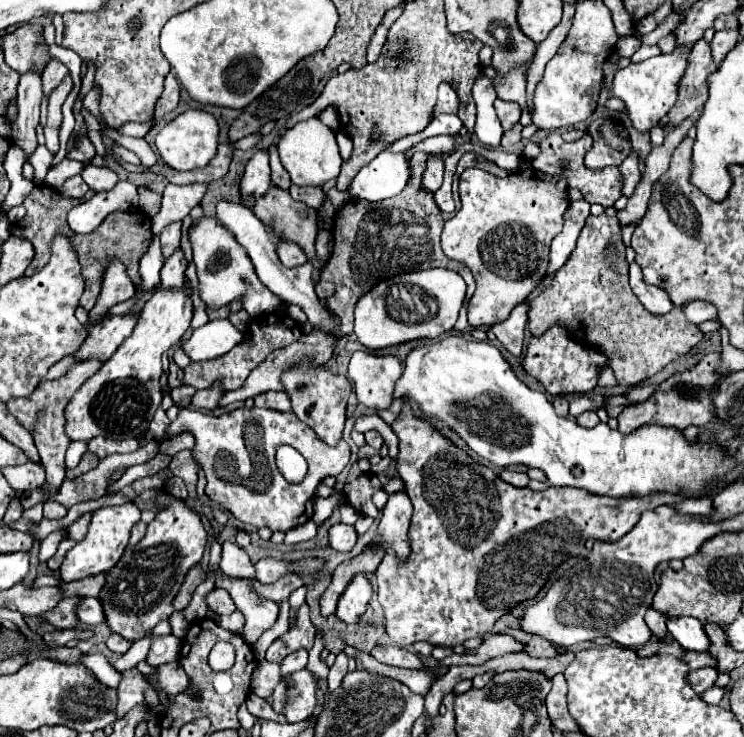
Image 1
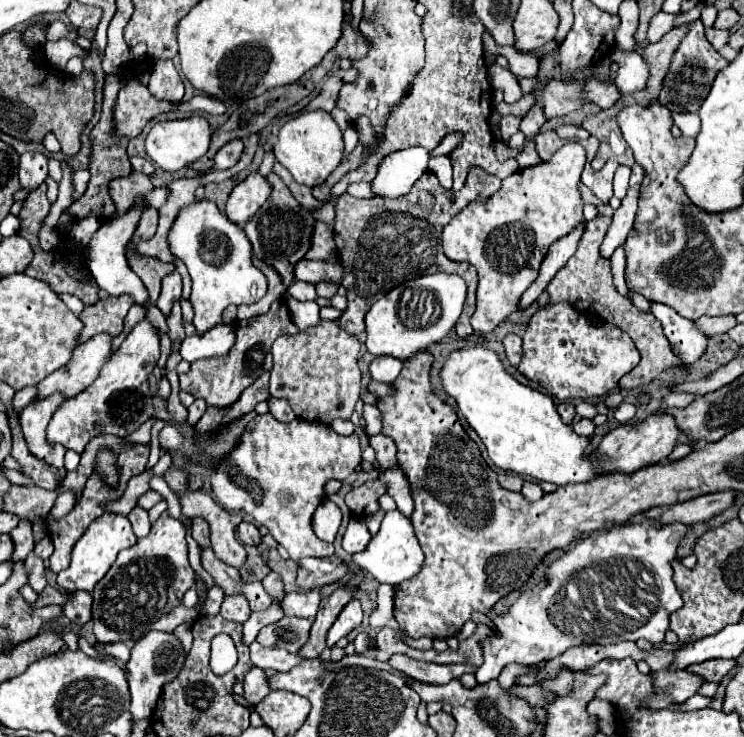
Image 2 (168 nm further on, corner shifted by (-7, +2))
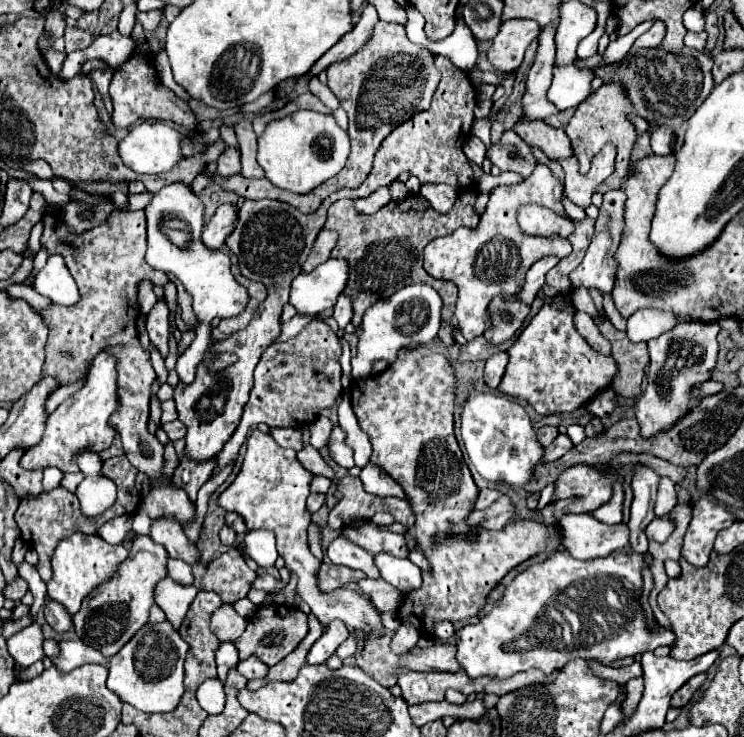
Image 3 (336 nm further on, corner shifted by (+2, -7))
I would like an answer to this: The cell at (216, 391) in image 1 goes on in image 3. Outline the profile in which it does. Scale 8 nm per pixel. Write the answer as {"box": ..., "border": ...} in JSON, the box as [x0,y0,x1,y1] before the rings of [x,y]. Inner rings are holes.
{"box":[163,420,185,440],"border":[[[175,420],[175,422],[169,422],[169,424],[163,424],[163,428],[165,428],[165,432],[167,432],[167,436],[171,438],[171,440],[179,440],[179,438],[185,438],[185,424],[181,422],[181,420]]]}

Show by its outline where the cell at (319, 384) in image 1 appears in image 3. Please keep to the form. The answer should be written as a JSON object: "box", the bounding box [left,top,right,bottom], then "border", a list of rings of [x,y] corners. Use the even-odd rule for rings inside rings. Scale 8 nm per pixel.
{"box":[213,318,343,474],"border":[[[319,318],[309,322],[295,338],[287,342],[273,342],[263,352],[255,368],[255,386],[251,390],[249,402],[245,404],[245,416],[241,418],[241,424],[237,426],[231,440],[221,450],[213,474],[219,474],[227,464],[231,464],[241,444],[245,442],[247,430],[259,422],[267,422],[269,428],[307,428],[317,420],[321,410],[335,406],[343,396],[339,356],[341,340],[337,332],[333,332]]]}

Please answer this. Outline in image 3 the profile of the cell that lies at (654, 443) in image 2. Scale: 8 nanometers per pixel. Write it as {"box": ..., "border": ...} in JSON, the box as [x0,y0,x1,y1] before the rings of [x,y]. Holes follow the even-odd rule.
{"box":[551,464,625,512],"border":[[[593,464],[571,466],[557,478],[557,490],[551,502],[561,498],[577,498],[567,512],[593,512],[613,496],[613,484],[625,480],[625,466]]]}

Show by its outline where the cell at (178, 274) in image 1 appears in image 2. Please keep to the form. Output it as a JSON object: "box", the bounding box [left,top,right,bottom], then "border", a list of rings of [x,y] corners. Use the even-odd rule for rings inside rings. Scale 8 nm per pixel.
{"box":[156,271,182,317],"border":[[[174,271],[174,273],[170,273],[170,275],[164,277],[164,281],[162,281],[162,293],[160,293],[158,301],[156,301],[158,309],[166,317],[170,315],[172,305],[180,299],[180,293],[182,293],[182,277],[178,275],[178,271]]]}

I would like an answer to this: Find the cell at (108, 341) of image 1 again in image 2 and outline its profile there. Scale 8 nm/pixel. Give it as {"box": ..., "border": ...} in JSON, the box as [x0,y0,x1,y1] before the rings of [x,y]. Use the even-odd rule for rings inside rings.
{"box":[34,333,112,401],"border":[[[100,333],[88,339],[86,343],[78,345],[72,353],[72,359],[64,367],[60,367],[56,373],[48,375],[44,381],[36,385],[38,391],[34,401],[50,397],[52,393],[62,393],[64,401],[68,401],[76,397],[76,393],[84,391],[88,385],[92,385],[92,381],[98,377],[100,367],[112,355],[110,341],[110,335]]]}

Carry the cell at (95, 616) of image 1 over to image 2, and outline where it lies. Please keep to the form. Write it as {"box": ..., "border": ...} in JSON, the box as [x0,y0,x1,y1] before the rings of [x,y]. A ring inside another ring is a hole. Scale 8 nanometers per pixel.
{"box":[62,591,92,625],"border":[[[74,591],[70,601],[62,605],[62,611],[64,615],[76,623],[76,625],[84,625],[90,621],[90,607],[92,607],[92,597],[90,593],[84,593],[84,591]]]}

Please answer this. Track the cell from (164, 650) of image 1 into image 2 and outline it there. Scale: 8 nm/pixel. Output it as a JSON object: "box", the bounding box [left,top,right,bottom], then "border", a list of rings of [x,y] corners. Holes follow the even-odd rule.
{"box":[126,631,186,721],"border":[[[148,631],[142,639],[138,639],[134,643],[134,647],[130,649],[130,659],[126,663],[126,675],[128,675],[128,685],[130,685],[130,693],[132,693],[130,711],[132,711],[134,721],[148,719],[152,715],[152,709],[156,707],[162,685],[170,683],[172,679],[178,677],[180,669],[184,667],[184,661],[186,661],[184,647],[174,633]]]}

